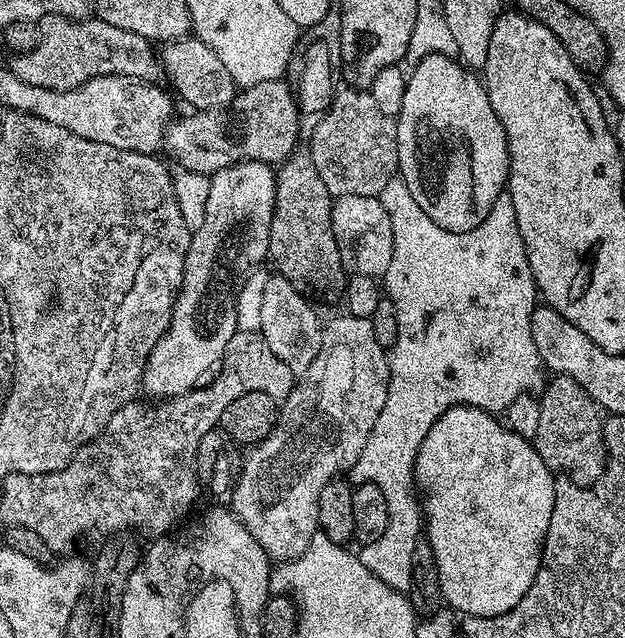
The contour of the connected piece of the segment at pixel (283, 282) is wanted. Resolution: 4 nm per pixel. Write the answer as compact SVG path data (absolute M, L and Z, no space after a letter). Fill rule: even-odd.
M272 274L269 280L263 281L263 285L262 326L259 333L270 346L270 350L278 354L278 358L282 358L286 366L290 366L293 374L302 374L308 369L310 362L318 358L318 350L322 350L322 319L312 309L313 301L284 276Z

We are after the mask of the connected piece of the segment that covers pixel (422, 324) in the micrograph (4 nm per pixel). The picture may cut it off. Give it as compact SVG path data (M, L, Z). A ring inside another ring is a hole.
M384 188L378 197L390 218L390 226L392 227L392 257L390 258L390 266L384 271L382 277L382 288L386 296L393 300L394 309L397 310L398 338L388 352L388 397L382 406L382 414L378 414L378 422L374 422L374 430L370 430L370 438L366 438L366 446L362 446L362 454L358 454L358 462L350 469L350 480L353 485L373 484L378 486L378 490L382 490L382 495L386 497L386 511L390 514L390 522L386 522L386 534L382 534L382 538L378 538L378 542L370 542L359 549L358 555L362 566L366 566L366 570L370 570L370 574L374 574L374 578L386 582L386 586L390 586L395 592L405 594L412 585L414 546L422 539L422 504L418 499L416 487L416 459L426 434L430 434L430 426L434 426L438 417L456 404L469 404L475 408L485 408L493 414L503 413L519 396L539 389L542 384L542 379L540 380L542 361L532 337L532 312L538 307L538 289L532 277L530 262L526 258L522 234L518 230L518 218L514 218L512 199L506 194L500 195L494 202L488 217L474 230L470 230L472 236L463 236L461 232L457 236L444 236L444 230L436 232L438 222L431 220L425 212L408 212L409 194L410 190L406 190L406 188Z

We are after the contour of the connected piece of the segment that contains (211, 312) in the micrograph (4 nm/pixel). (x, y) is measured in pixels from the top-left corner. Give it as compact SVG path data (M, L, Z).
M243 159L238 164L231 164L228 168L223 168L217 172L211 173L210 176L210 194L206 196L206 210L204 211L204 221L202 226L198 226L192 232L192 241L188 247L186 254L186 262L184 263L184 273L182 274L182 286L180 293L176 295L176 301L172 307L172 317L170 318L170 326L166 330L166 334L162 334L162 338L158 338L158 342L154 346L154 350L150 354L150 358L144 367L144 378L142 381L143 391L149 392L152 398L175 398L191 392L193 388L201 388L211 382L220 370L220 365L224 362L224 351L230 342L230 338L238 330L236 326L236 293L238 291L238 283L244 276L244 271L251 264L256 264L261 259L262 262L268 260L268 243L270 242L270 222L274 214L274 204L276 202L276 172L273 165L263 164L260 160Z

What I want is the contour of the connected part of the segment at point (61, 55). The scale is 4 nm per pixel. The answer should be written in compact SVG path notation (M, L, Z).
M44 15L37 28L40 36L34 50L15 55L10 62L12 72L27 85L65 92L81 88L96 77L128 76L145 82L157 79L158 56L152 53L153 41L142 38L142 34L130 34L130 30L111 26L98 16L72 20Z

